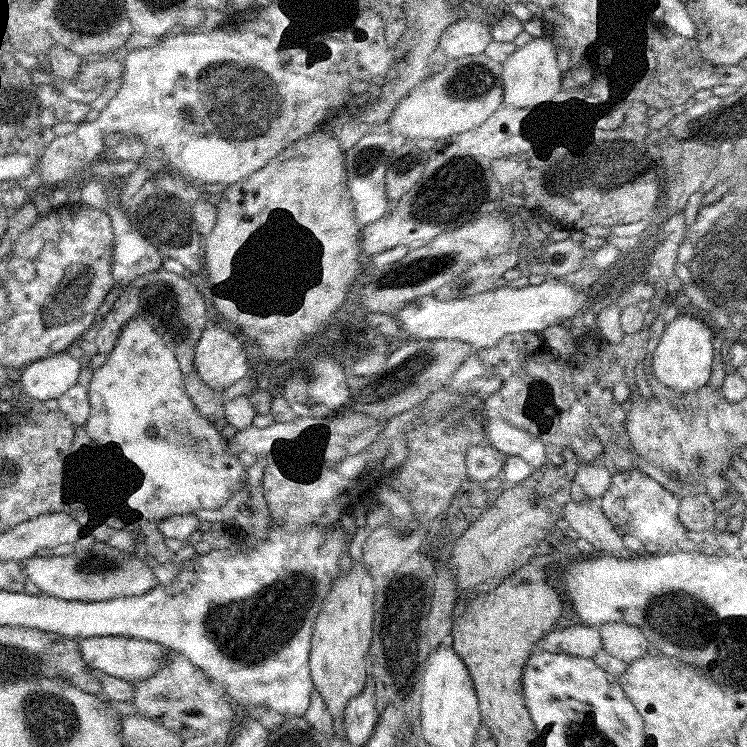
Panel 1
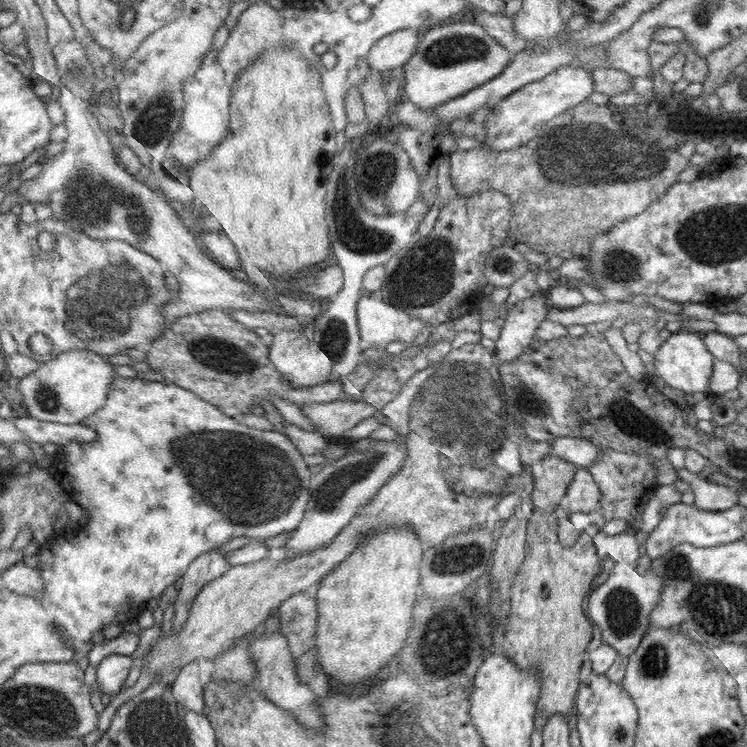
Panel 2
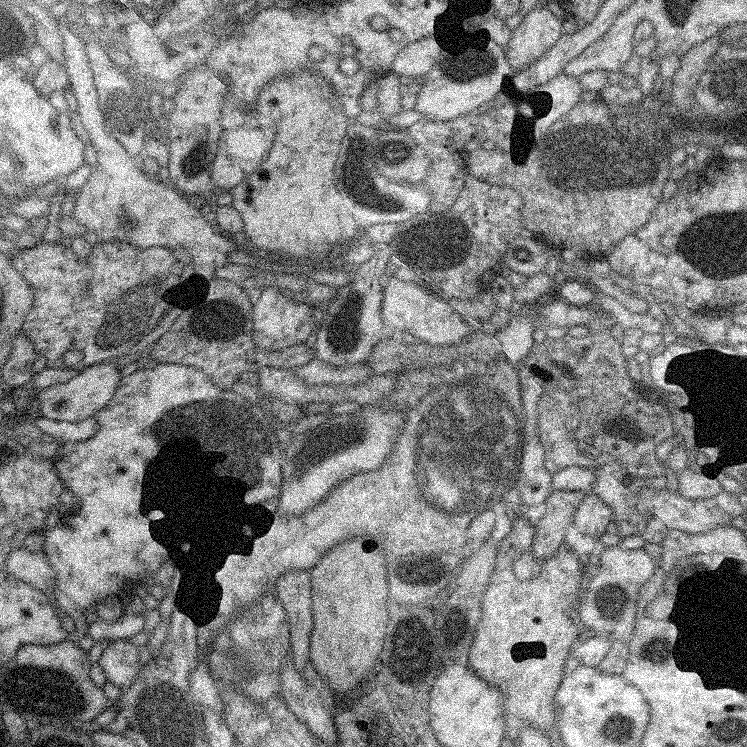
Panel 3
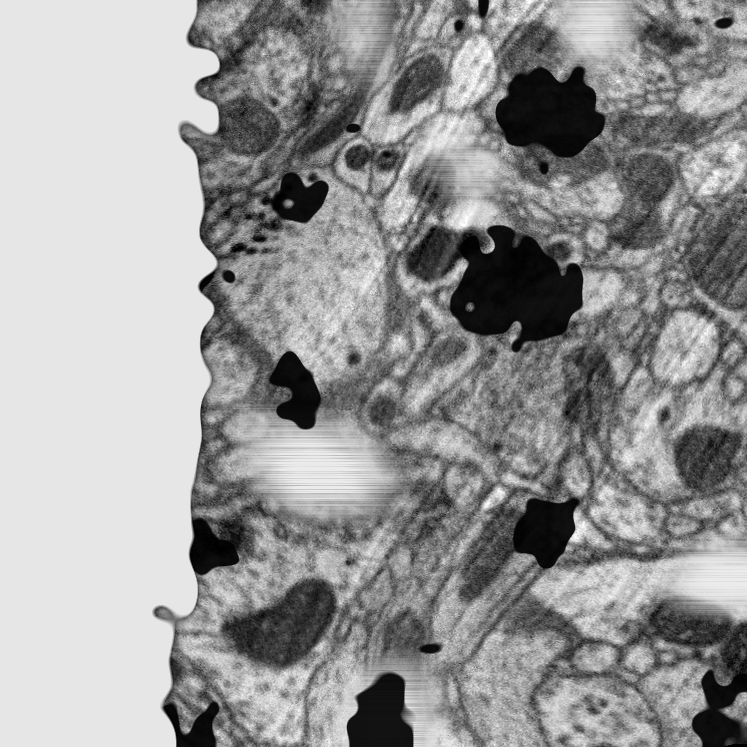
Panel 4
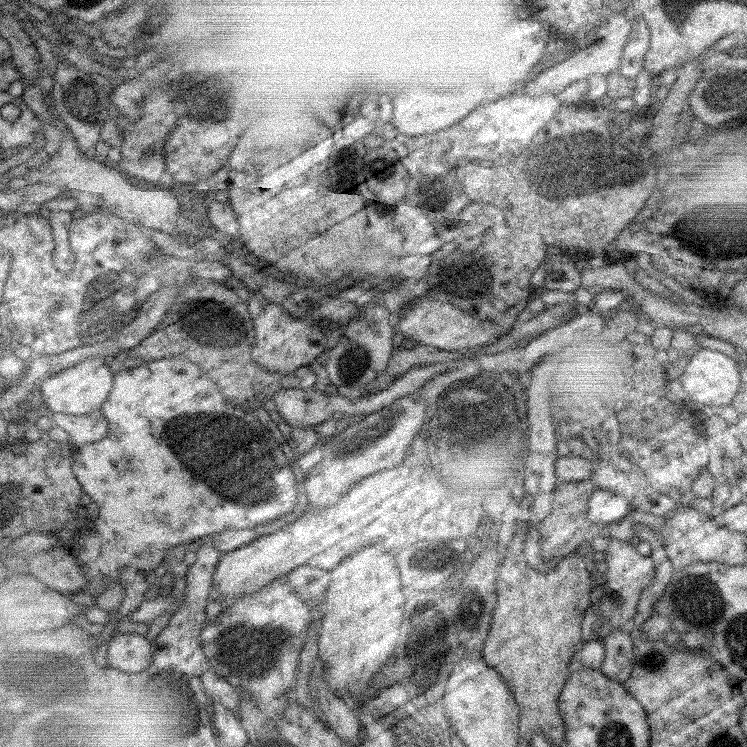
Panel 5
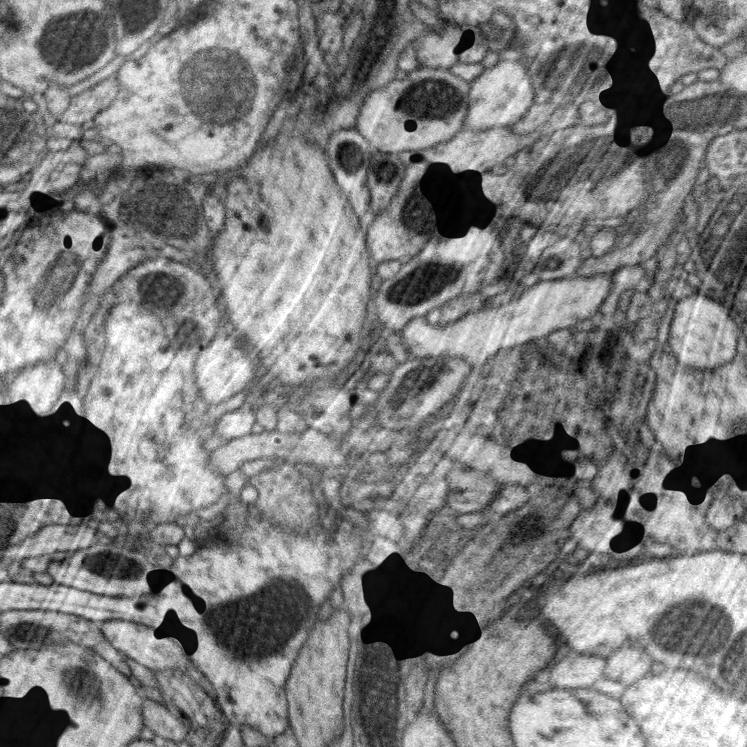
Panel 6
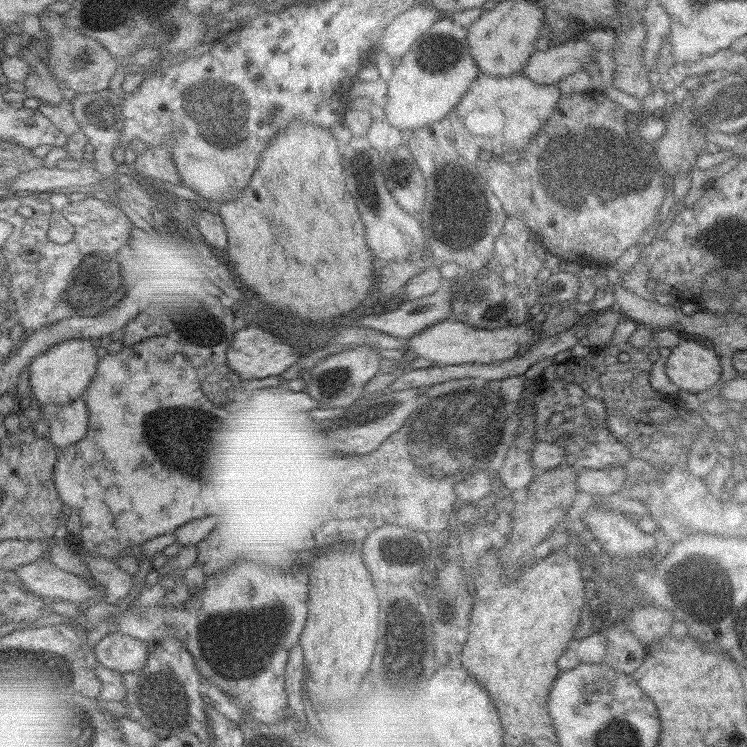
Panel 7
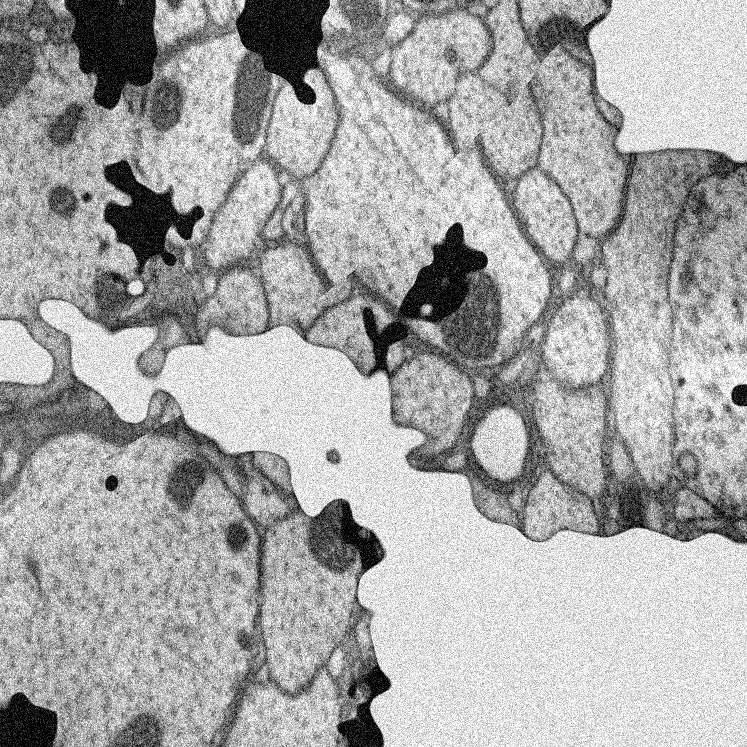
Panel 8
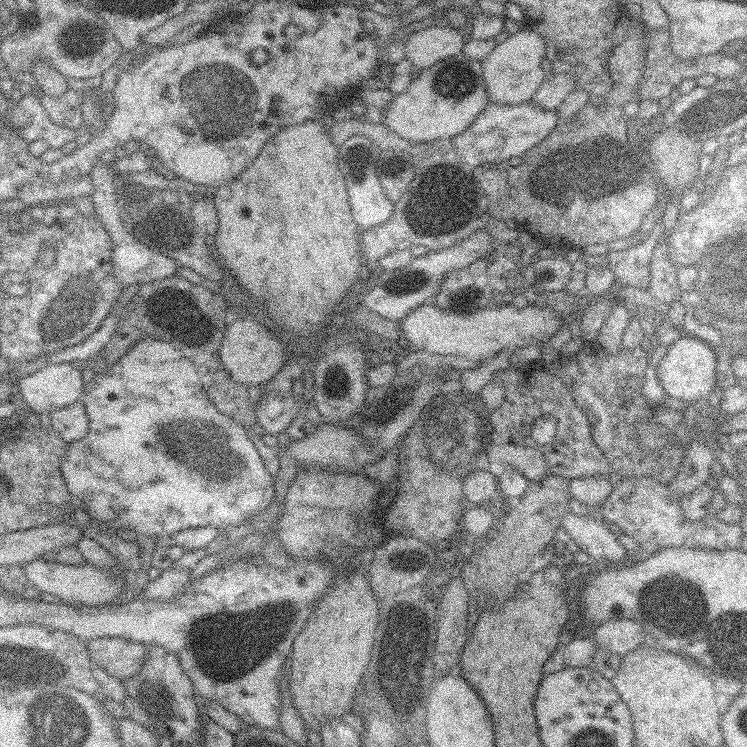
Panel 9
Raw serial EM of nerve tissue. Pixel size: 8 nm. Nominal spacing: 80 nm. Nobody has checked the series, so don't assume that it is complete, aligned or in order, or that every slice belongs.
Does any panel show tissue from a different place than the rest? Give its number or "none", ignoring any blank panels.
8

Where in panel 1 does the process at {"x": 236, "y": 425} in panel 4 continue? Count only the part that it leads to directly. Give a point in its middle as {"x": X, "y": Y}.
{"x": 239, "y": 413}

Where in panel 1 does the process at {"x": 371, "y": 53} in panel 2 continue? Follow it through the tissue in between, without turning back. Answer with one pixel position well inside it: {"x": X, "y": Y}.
{"x": 465, "y": 37}

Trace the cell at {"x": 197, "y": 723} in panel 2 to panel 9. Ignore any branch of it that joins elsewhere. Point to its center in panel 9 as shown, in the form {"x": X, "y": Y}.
{"x": 221, "y": 744}

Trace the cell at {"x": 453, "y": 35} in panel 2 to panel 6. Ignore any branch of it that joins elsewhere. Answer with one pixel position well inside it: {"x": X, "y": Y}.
{"x": 427, "y": 110}

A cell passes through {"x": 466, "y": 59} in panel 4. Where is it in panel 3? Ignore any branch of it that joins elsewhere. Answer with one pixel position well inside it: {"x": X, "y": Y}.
{"x": 536, "y": 33}

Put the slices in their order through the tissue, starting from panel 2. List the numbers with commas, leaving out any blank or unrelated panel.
2, 3, 5, 7, 9, 1, 6, 4

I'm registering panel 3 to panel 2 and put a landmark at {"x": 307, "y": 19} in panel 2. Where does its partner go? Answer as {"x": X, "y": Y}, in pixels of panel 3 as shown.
{"x": 327, "y": 25}

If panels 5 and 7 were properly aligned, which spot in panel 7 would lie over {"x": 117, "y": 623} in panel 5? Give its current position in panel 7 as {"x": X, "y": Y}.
{"x": 105, "y": 622}

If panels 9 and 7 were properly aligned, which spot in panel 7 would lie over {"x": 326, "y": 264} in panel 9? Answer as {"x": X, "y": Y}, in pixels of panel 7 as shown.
{"x": 341, "y": 295}

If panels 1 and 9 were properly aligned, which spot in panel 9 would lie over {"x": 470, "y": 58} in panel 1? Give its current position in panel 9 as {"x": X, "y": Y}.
{"x": 444, "y": 61}

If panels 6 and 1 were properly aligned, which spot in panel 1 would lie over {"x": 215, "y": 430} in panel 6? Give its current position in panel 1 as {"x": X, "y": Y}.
{"x": 214, "y": 423}

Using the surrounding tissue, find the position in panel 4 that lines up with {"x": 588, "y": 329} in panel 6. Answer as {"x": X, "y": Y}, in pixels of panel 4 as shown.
{"x": 584, "y": 331}

